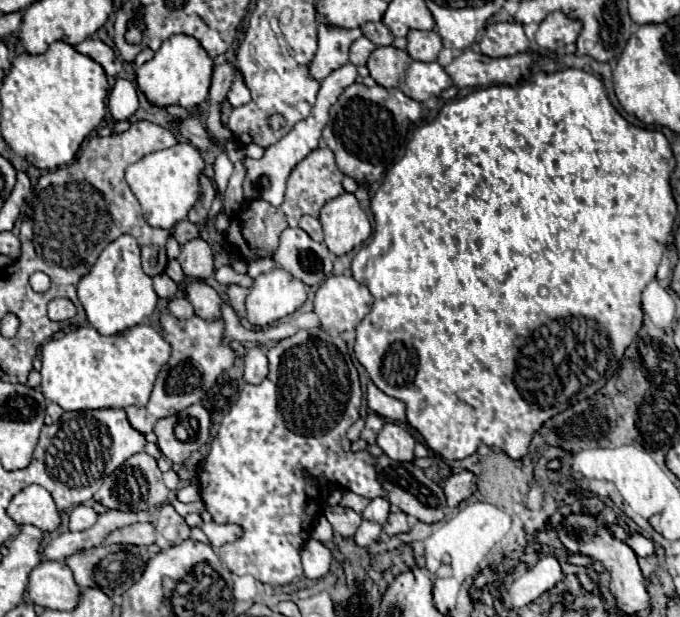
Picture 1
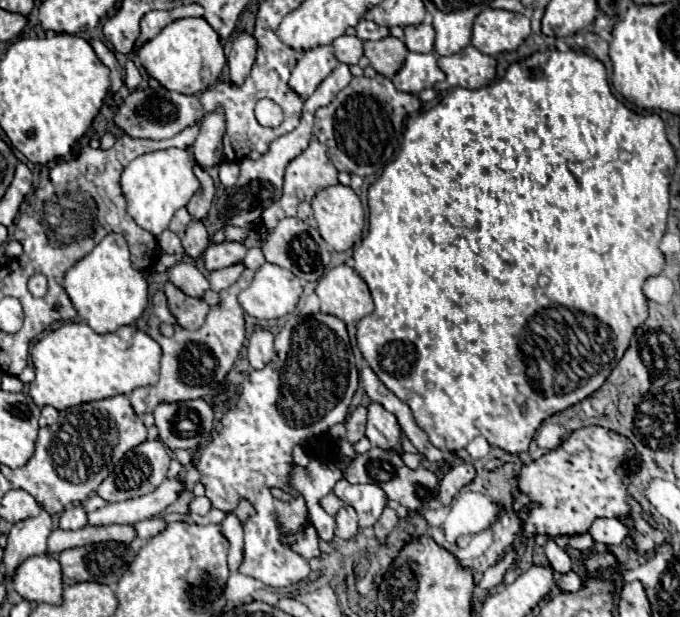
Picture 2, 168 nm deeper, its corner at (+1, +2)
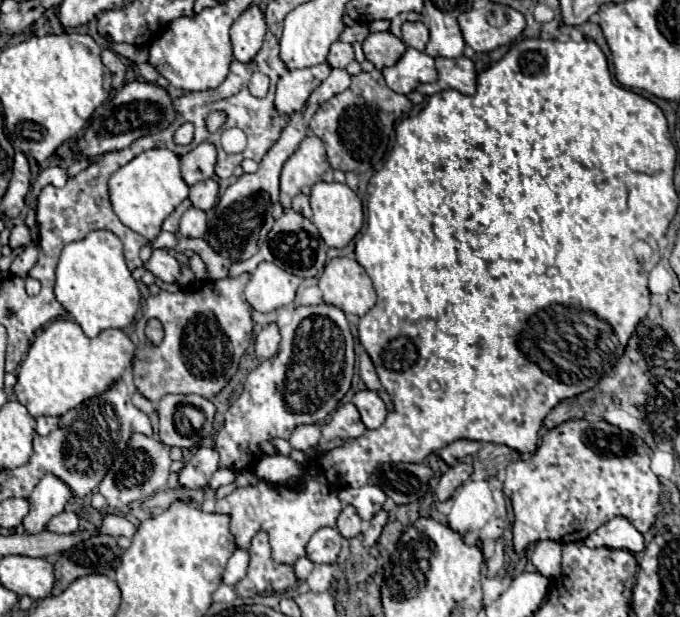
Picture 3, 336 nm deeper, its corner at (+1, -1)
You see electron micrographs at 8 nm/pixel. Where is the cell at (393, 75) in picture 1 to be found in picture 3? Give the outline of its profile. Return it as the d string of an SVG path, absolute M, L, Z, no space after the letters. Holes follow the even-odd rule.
M370 33L364 39L362 47L364 47L366 59L372 61L376 69L394 65L406 51L406 45L402 43L402 39L394 37L392 33Z

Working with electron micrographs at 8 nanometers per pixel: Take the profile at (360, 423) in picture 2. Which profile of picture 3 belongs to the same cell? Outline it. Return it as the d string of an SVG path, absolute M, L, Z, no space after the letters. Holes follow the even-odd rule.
M352 403L340 405L320 429L322 429L322 439L324 441L332 441L336 437L342 437L342 439L360 437L366 431L366 427L360 419L360 413Z

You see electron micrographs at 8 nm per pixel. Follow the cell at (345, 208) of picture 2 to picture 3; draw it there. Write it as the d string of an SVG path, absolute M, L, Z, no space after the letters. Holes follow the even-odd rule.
M316 183L310 193L310 205L312 205L312 223L320 231L324 243L328 247L346 247L354 235L362 229L364 221L364 211L362 211L362 201L360 197L346 185L346 183Z

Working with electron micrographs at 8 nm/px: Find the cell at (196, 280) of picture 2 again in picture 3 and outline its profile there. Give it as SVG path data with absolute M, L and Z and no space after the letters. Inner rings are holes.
M154 249L152 257L144 263L144 269L150 271L154 277L162 279L164 283L174 283L180 277L178 261L164 249Z

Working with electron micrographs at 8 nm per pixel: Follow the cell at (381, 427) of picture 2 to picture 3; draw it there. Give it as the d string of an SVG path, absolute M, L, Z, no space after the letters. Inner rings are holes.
M364 389L364 391L358 391L354 393L354 399L352 403L358 407L360 415L362 415L362 423L368 427L368 429L376 429L384 423L386 415L388 415L388 409L384 405L384 401L378 397L376 391L370 391L370 389Z

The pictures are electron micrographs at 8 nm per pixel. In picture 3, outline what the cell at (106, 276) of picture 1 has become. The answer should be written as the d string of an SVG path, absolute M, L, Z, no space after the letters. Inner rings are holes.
M90 231L84 239L68 243L62 249L54 295L88 337L96 337L110 327L126 329L140 305L140 291L126 267L122 243L110 231Z

